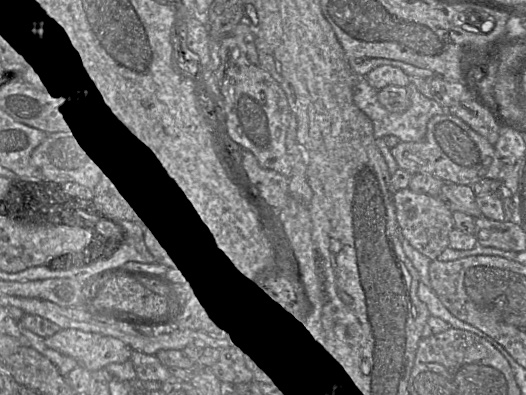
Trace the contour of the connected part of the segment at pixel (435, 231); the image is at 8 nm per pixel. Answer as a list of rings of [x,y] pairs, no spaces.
[[[407,188],[392,194],[398,230],[405,240],[430,260],[435,260],[449,244],[449,233],[454,228],[452,212],[438,197],[416,193]]]

